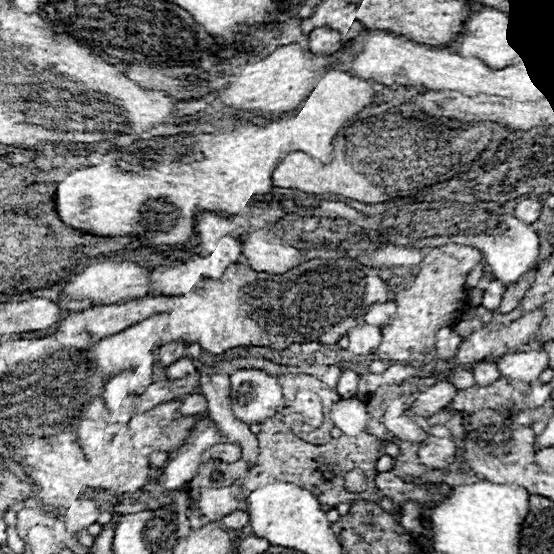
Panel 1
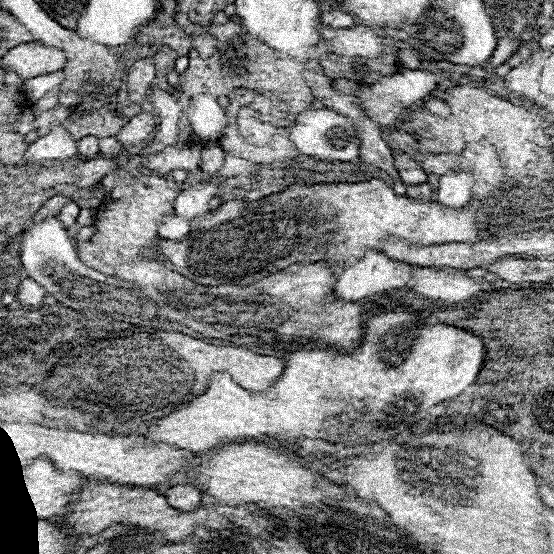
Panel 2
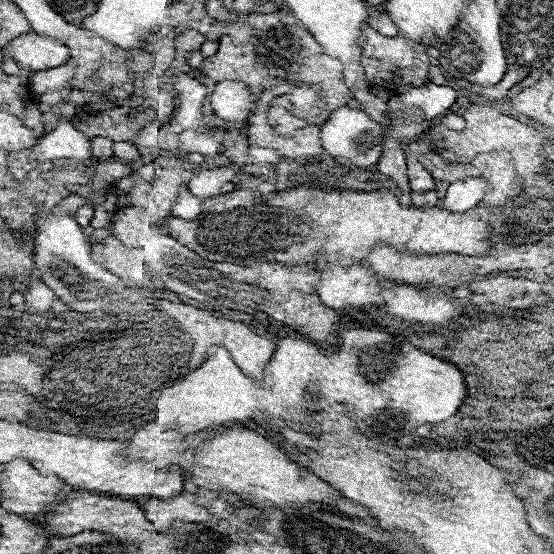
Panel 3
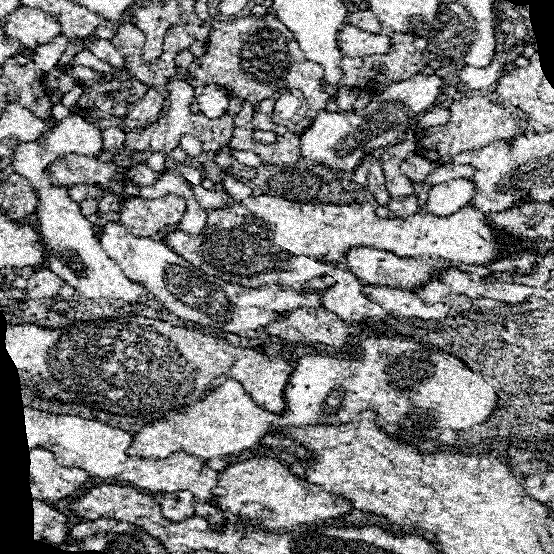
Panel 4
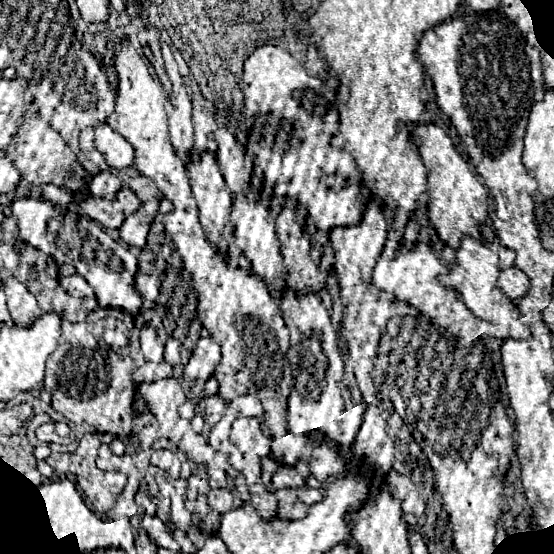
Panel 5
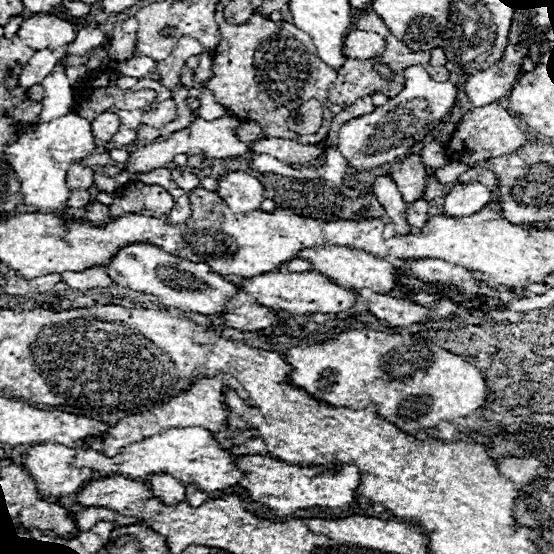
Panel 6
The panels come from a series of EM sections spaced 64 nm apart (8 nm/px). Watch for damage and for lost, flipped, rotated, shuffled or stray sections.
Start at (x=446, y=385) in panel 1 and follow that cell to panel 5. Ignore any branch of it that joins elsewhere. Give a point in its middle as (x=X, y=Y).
(x=163, y=458)

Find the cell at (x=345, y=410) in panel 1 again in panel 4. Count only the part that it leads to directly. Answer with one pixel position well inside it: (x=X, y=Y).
(x=215, y=102)

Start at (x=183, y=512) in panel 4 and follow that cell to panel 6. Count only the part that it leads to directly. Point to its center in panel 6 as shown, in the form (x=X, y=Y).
(x=170, y=492)

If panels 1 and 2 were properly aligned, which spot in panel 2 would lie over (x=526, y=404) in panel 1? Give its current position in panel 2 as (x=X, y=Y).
(x=58, y=114)

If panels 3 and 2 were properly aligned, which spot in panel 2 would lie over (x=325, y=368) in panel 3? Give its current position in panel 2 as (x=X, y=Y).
(x=346, y=367)

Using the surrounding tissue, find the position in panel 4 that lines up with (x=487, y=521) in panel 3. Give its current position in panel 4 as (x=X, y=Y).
(x=505, y=525)

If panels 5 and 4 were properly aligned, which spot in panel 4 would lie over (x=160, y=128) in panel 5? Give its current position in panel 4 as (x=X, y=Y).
(x=450, y=250)

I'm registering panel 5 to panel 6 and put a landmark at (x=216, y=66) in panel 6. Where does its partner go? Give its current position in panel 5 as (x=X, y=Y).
(x=110, y=428)

